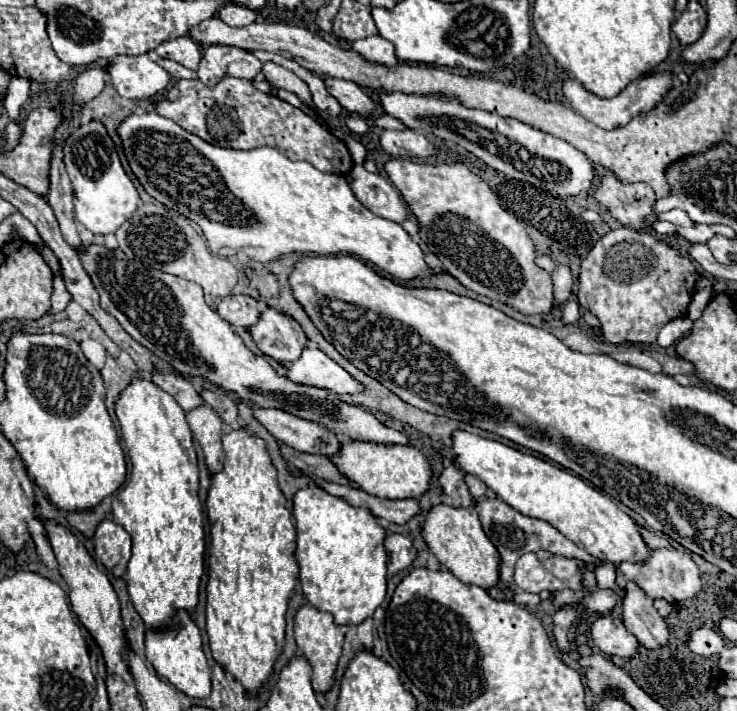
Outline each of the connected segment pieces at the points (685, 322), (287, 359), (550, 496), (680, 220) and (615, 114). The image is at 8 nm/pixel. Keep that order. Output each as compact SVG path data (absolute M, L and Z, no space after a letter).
M679 317L668 322L657 337L657 344L662 348L668 348L675 344L680 337L687 335L693 327L693 322L687 317Z
M269 306L261 310L259 322L251 326L249 332L263 354L285 366L295 362L307 346L307 336L299 322L289 318L289 314L281 314L281 310L273 310Z
M463 430L453 434L451 450L441 450L441 454L455 454L455 460L463 472L481 478L501 500L519 510L525 516L541 518L555 526L565 538L575 542L581 550L605 564L613 562L645 562L651 550L639 534L639 526L615 502L585 484L571 472L553 466L531 454L521 454L519 450L505 446L497 440L481 438Z
M669 210L669 212L661 212L657 214L659 220L669 220L673 224L679 224L679 226L693 226L693 222L689 220L689 216L683 212L683 210Z
M663 72L663 74L649 74L643 76L639 80L633 80L621 94L617 94L615 98L599 98L591 92L587 92L577 80L565 80L563 82L563 96L565 100L571 104L571 108L581 114L583 118L587 118L589 122L601 126L603 130L613 130L619 126L629 124L639 112L647 112L651 110L657 102L661 102L663 94L671 88L671 74Z

